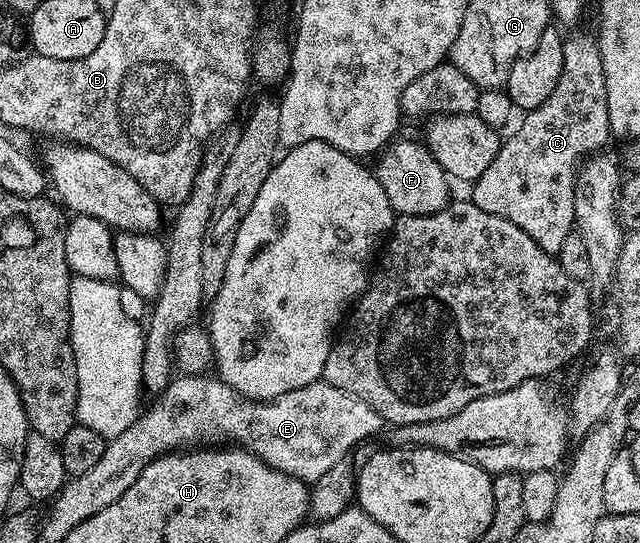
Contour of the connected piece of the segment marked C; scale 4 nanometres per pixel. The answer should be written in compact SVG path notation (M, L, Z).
M573 35L565 39L563 73L559 73L559 81L551 97L547 97L547 101L543 101L543 105L533 111L524 112L525 120L512 128L513 136L502 142L499 153L495 153L495 161L491 161L491 165L487 165L480 177L471 183L471 202L487 213L495 213L495 217L511 221L511 225L519 225L519 229L523 229L523 233L527 233L527 237L531 237L531 241L539 245L539 249L552 256L556 256L557 251L563 249L563 241L567 241L567 237L575 230L573 218L578 167L586 157L600 152L604 148L601 146L611 139L603 61L596 38L589 35Z

